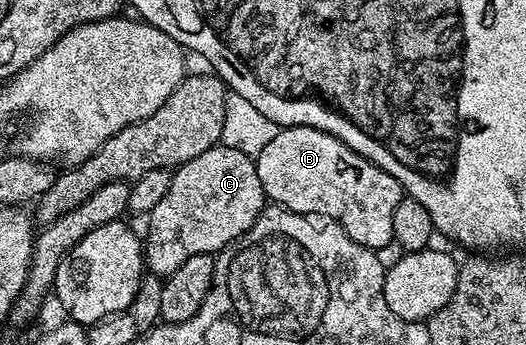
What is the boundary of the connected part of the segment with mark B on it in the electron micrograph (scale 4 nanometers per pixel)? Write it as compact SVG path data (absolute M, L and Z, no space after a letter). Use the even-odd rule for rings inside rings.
M299 124L282 126L279 127L276 138L272 138L272 142L268 142L264 150L260 150L256 163L260 174L260 186L271 205L287 208L296 214L333 220L346 231L348 238L360 242L360 246L365 248L377 250L393 241L392 214L404 197L400 182L396 182L392 174L380 170L380 166L368 162L368 158L356 154L356 150L340 142L340 138L324 130Z

